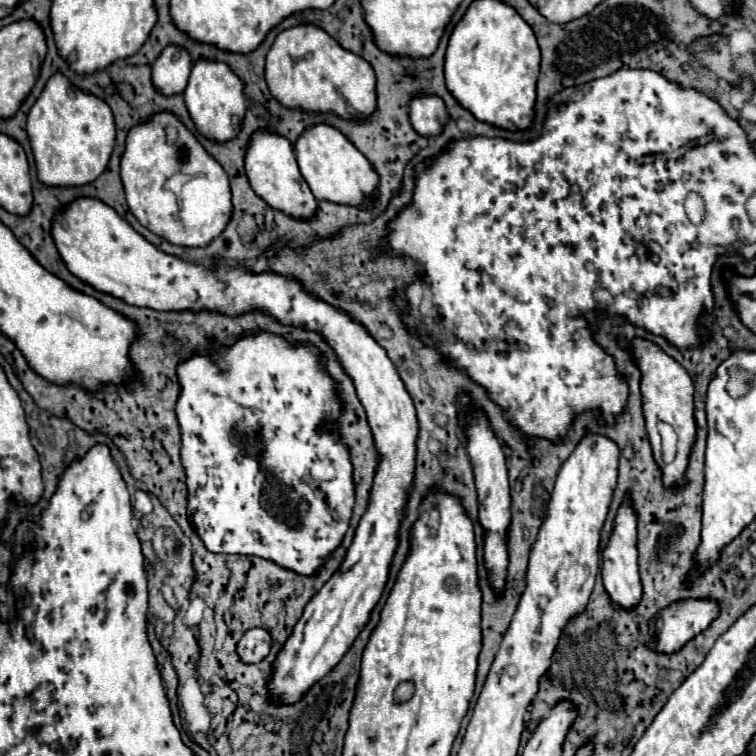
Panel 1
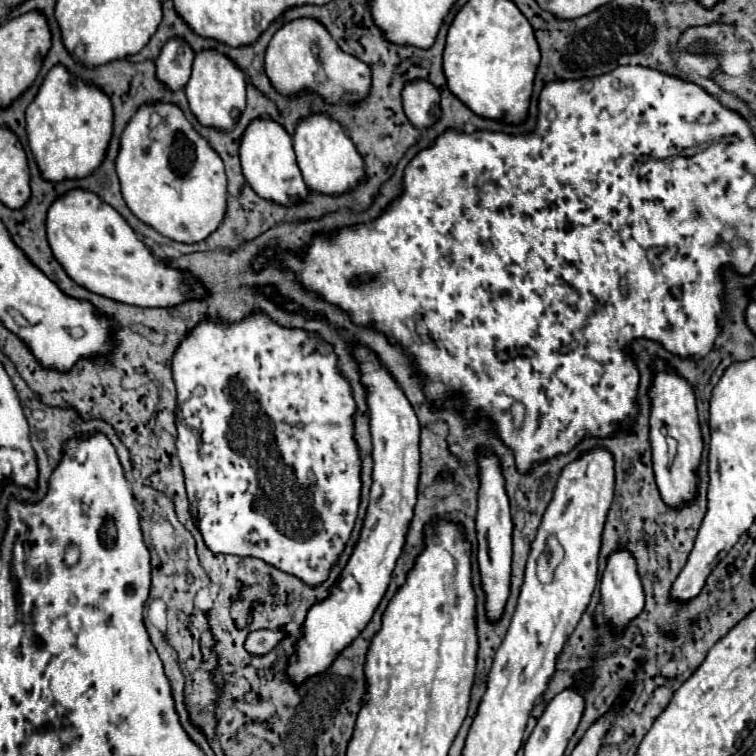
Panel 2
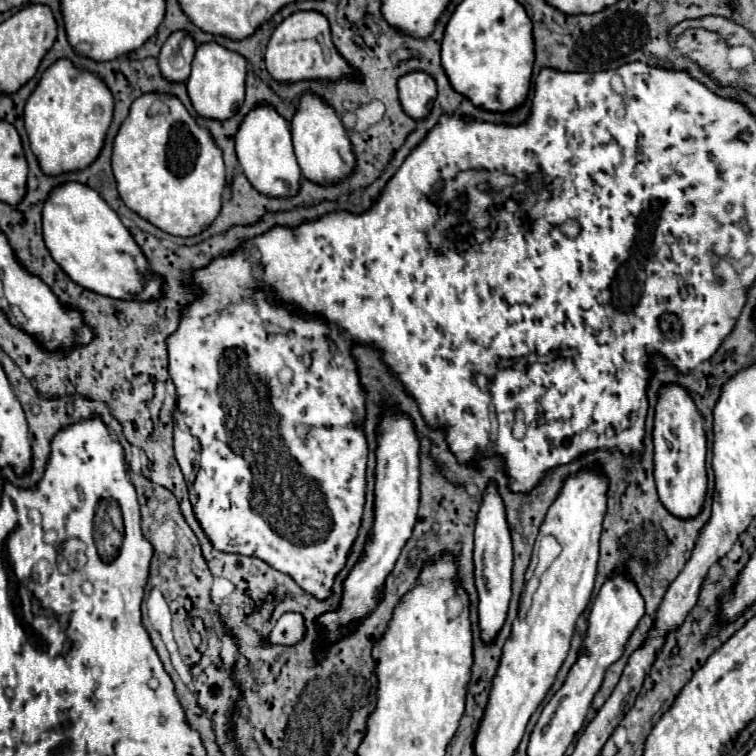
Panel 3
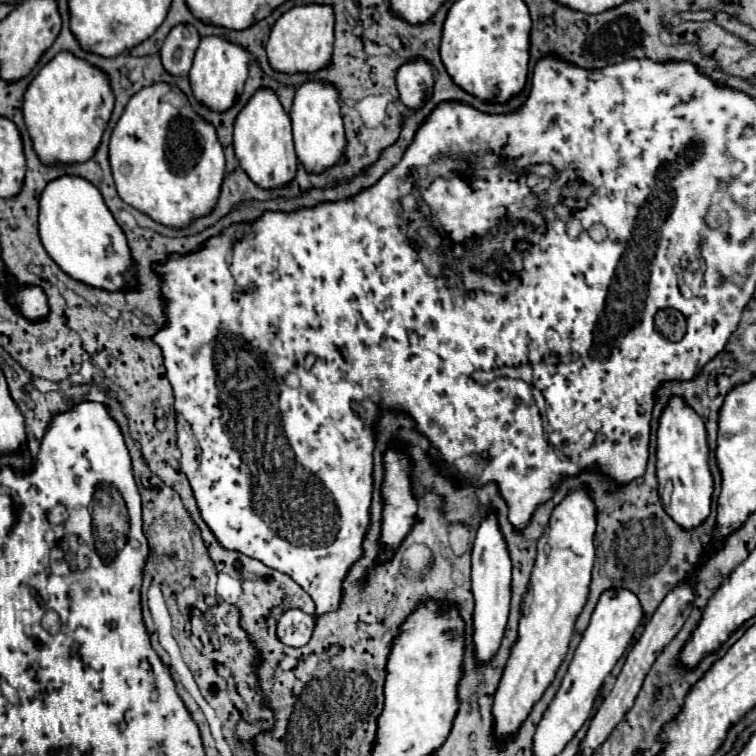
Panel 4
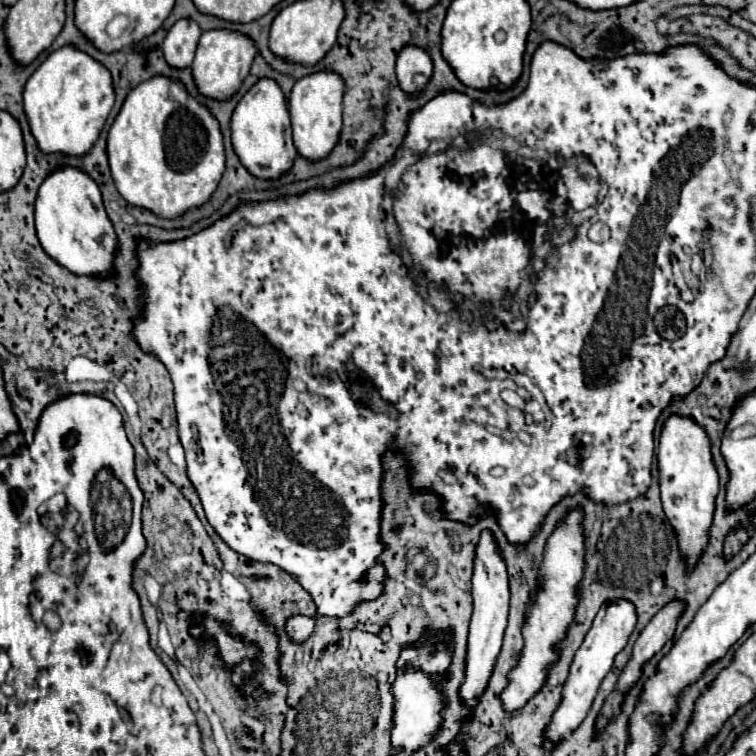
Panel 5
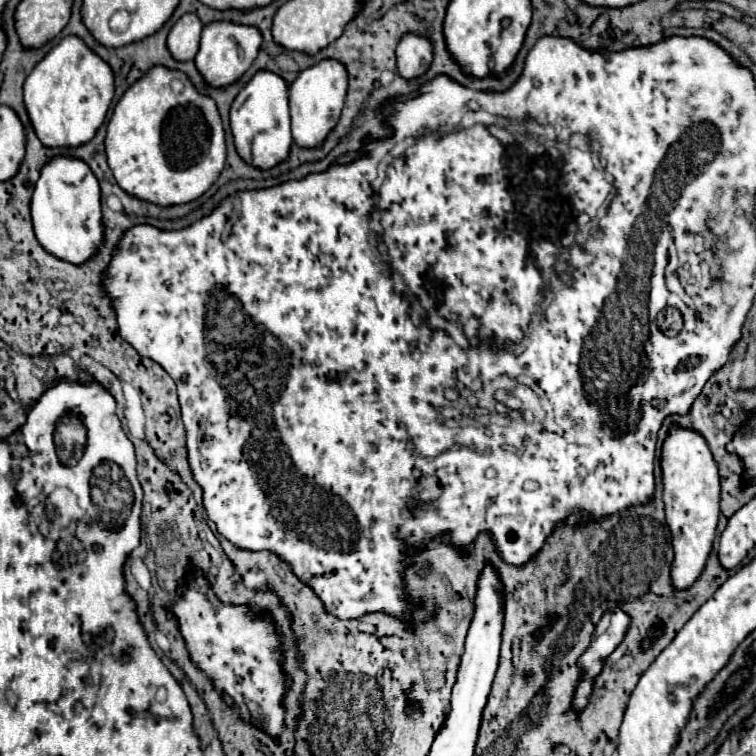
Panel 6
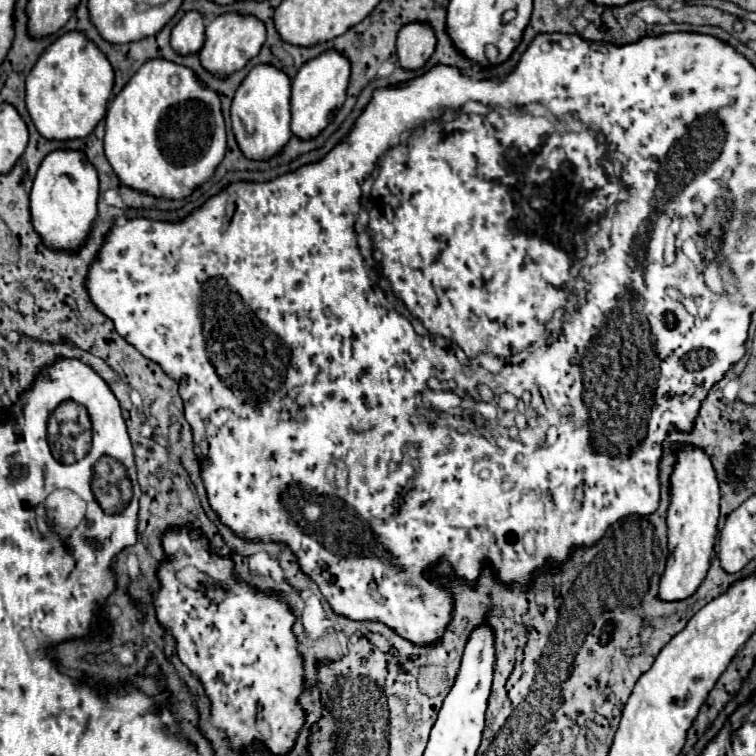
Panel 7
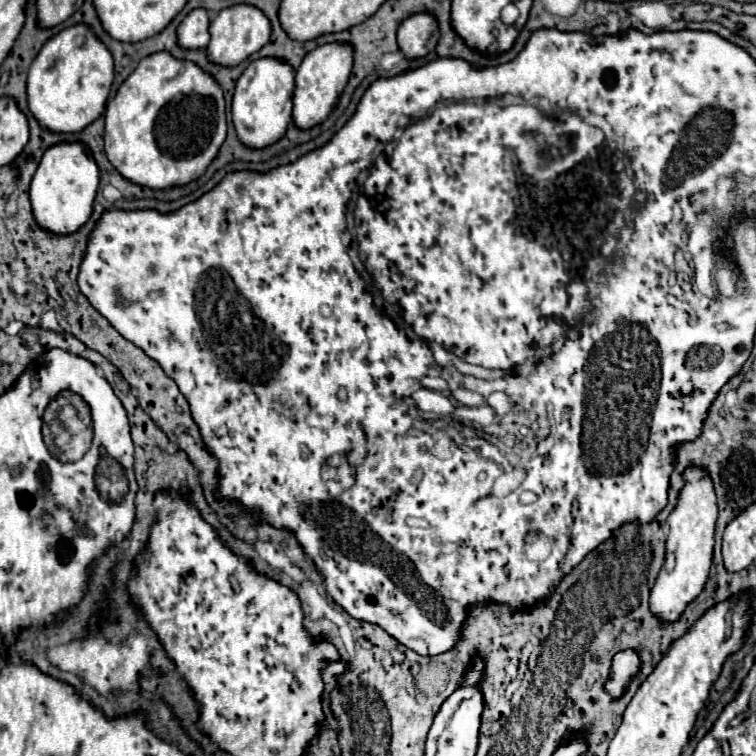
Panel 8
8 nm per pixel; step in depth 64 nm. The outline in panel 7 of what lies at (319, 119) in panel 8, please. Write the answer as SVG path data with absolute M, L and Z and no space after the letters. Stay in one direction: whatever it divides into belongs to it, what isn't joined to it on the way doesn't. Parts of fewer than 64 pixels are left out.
M330 50L328 54L322 54L320 58L314 58L312 62L306 62L296 78L292 80L292 96L290 96L290 108L292 108L292 134L310 140L316 138L334 118L334 114L342 108L346 100L346 88L350 78L350 66L348 58L342 54L336 54Z

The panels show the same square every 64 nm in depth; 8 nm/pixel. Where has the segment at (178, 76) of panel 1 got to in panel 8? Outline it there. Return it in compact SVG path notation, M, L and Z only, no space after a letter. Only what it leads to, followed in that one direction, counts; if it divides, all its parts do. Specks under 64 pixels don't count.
M192 10L178 26L176 36L178 36L178 44L182 48L188 50L202 50L208 46L210 42L210 34L208 34L208 12L206 10Z

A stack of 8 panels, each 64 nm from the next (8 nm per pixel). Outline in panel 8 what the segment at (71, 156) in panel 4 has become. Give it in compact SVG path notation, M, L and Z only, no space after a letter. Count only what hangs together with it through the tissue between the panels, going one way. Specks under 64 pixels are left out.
M84 24L64 28L50 38L28 72L28 108L40 128L56 134L78 134L106 108L114 80L112 54Z

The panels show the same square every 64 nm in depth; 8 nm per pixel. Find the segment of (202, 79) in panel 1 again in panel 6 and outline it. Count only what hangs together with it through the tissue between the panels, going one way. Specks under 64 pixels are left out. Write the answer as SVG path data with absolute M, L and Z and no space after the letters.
M212 22L212 26L204 26L200 38L200 50L194 58L194 64L204 78L208 88L226 88L242 78L242 74L250 68L258 50L262 46L262 38L258 30L252 26L238 26L232 22Z

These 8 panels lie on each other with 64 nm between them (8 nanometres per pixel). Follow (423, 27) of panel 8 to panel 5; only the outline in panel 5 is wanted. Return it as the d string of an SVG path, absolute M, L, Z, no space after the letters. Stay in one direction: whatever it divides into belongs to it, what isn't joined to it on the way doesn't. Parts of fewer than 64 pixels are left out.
M406 46L400 54L398 54L398 62L396 62L396 78L400 88L416 98L420 90L426 88L426 84L430 82L432 76L432 60L430 56L416 48L416 46Z

